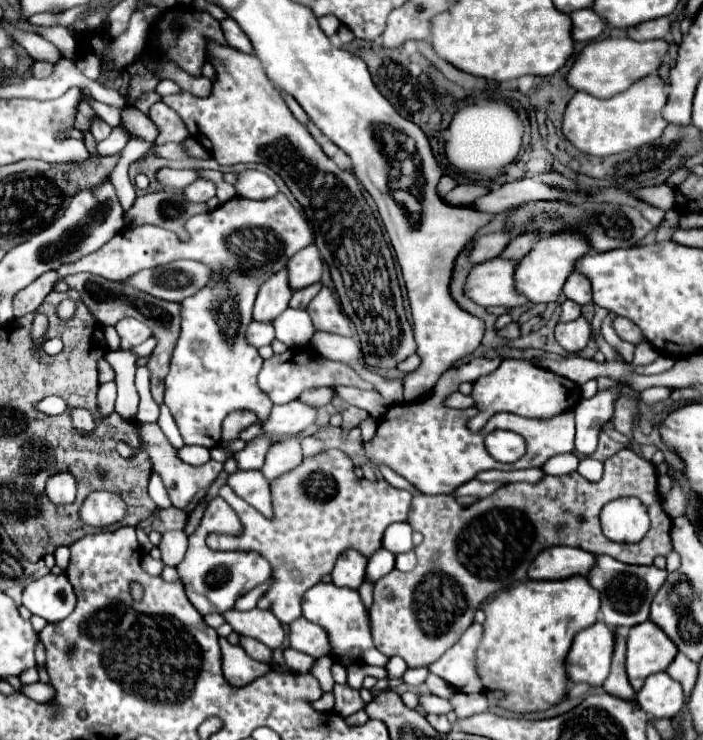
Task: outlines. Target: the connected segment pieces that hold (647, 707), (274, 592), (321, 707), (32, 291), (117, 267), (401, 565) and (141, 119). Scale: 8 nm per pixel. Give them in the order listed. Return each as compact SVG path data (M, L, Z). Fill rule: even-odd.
M654 673L638 691L636 701L648 717L668 719L682 707L682 685L670 679L668 673Z
M336 451L336 463L316 463L314 457L308 457L302 461L300 467L294 471L282 475L272 483L272 507L274 507L274 519L266 519L260 511L256 511L252 505L248 505L244 499L240 499L228 485L222 487L222 499L236 511L240 523L244 525L244 533L238 537L222 535L222 533L210 533L208 535L208 547L216 551L258 551L260 555L266 555L266 559L272 565L272 587L270 591L258 601L260 609L270 609L278 620L289 625L298 619L300 613L300 601L302 595L316 585L322 575L330 573L336 557L346 549L356 549L362 555L370 557L374 551L382 545L384 529L390 523L406 521L410 511L412 495L404 489L396 489L384 479L380 481L366 481L358 479L354 475L354 463L340 451Z
M325 693L322 697L314 703L312 706L315 710L319 712L329 712L333 709L335 703L334 694L332 693Z
M56 271L44 273L34 283L30 283L28 287L24 287L18 295L14 295L13 311L15 318L34 313L40 303L44 301L44 297L48 293L48 287L52 287L54 281L56 281Z
M276 193L270 199L264 201L252 201L244 197L234 197L218 209L196 215L186 223L186 233L188 239L182 241L176 233L154 227L154 225L140 225L140 227L126 227L122 229L110 243L100 247L96 253L86 255L78 263L64 265L58 269L58 281L62 281L68 275L76 273L92 273L106 277L110 281L120 281L120 277L130 277L136 275L136 267L154 267L154 265L164 265L170 263L172 259L194 259L200 263L206 263L212 267L216 273L214 281L192 295L190 299L184 299L182 305L182 333L178 339L178 345L174 349L174 357L170 363L170 371L166 375L166 405L180 429L180 435L184 437L184 445L202 445L202 447L216 447L220 441L220 425L222 419L236 409L246 409L256 413L258 421L266 421L272 409L270 399L260 391L256 383L256 375L262 367L262 357L250 343L246 343L246 327L252 321L252 307L256 293L260 285L278 269L282 269L294 253L304 249L314 241L312 229L308 221L302 217L298 209L286 199L286 195Z
M414 551L396 557L396 569L398 569L398 571L410 571L414 565L416 565L416 555L414 555Z
M126 107L122 111L122 125L130 135L138 135L146 141L154 141L158 137L158 127L136 107Z

